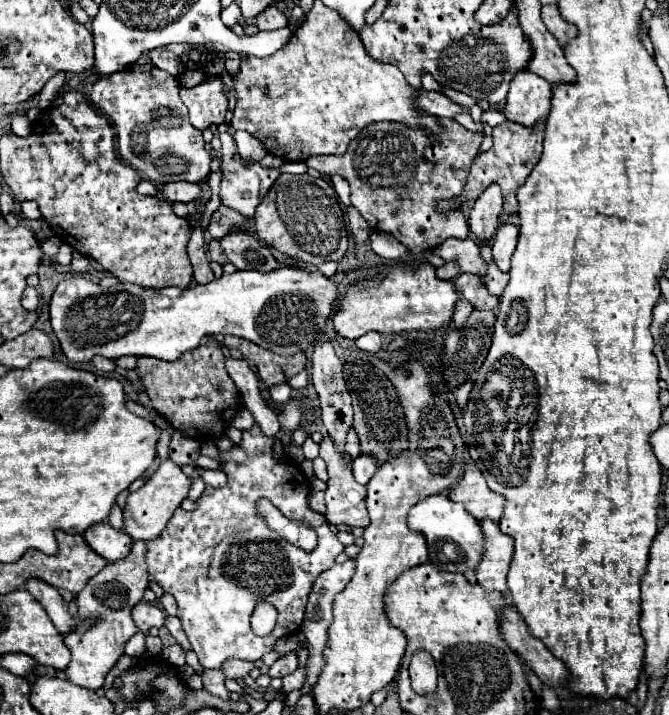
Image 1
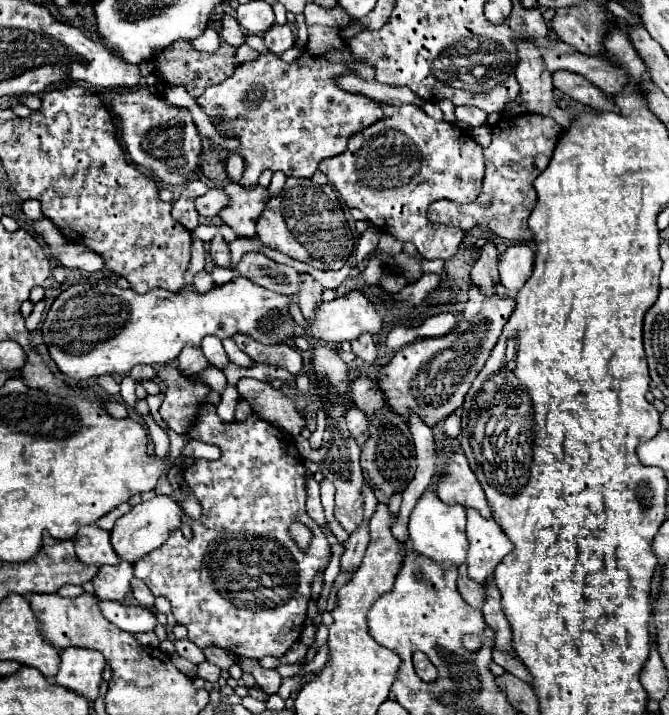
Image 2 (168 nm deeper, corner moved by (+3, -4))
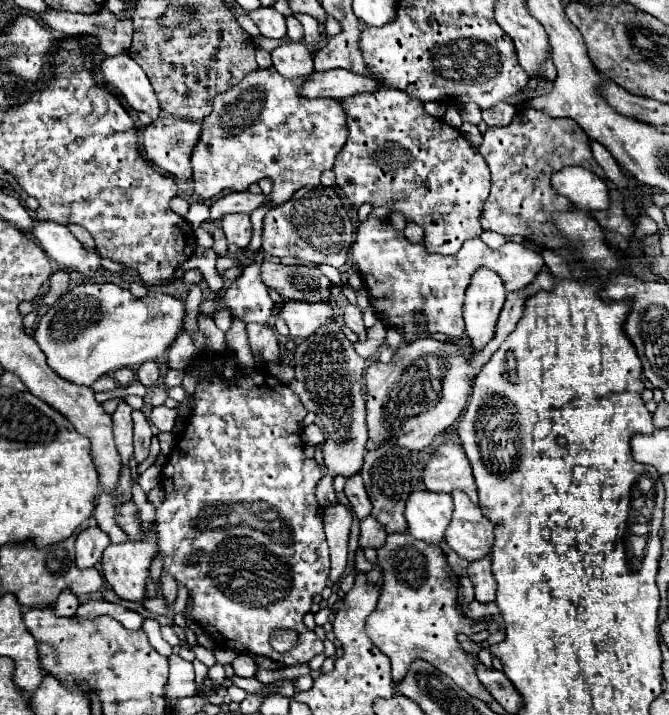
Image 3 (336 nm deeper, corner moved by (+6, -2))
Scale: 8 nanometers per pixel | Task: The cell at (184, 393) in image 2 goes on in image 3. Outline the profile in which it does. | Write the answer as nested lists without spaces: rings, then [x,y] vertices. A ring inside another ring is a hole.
[[[165,404],[159,408],[151,410],[151,422],[161,430],[161,432],[169,432],[175,424],[177,418],[177,408],[167,408]]]

